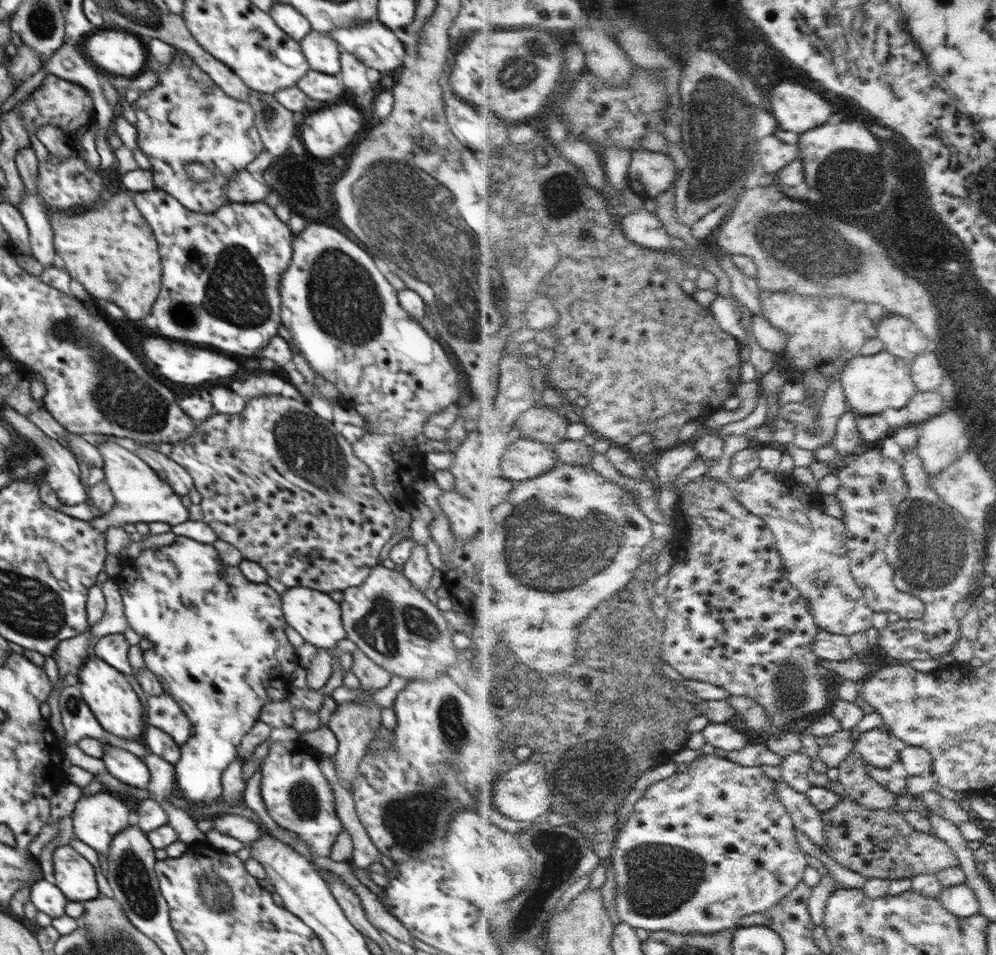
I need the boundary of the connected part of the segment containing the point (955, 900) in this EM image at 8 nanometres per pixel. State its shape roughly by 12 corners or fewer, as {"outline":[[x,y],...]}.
{"outline":[[968,883],[942,888],[944,908],[960,918],[980,913]]}

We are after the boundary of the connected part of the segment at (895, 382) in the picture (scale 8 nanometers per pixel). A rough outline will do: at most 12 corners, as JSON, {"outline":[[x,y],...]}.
{"outline":[[888,350],[853,358],[842,381],[852,410],[907,408],[913,363]]}

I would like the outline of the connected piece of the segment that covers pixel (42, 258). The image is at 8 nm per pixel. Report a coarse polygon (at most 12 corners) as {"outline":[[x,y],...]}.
{"outline":[[24,189],[17,210],[32,254],[43,267],[56,254],[45,208]]}

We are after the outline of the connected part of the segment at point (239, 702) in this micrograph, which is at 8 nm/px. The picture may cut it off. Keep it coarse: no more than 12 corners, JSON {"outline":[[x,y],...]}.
{"outline":[[184,536],[120,562],[127,626],[193,725],[191,820],[298,666],[281,594]]}

